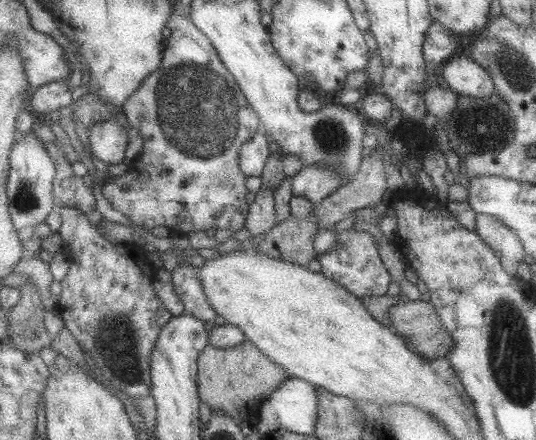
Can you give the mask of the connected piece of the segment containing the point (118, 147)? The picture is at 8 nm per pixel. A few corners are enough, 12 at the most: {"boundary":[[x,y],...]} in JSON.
{"boundary":[[116,118],[89,130],[95,154],[107,164],[126,160],[130,134]]}

